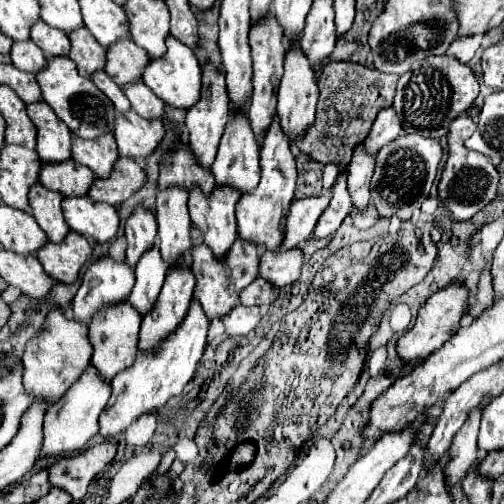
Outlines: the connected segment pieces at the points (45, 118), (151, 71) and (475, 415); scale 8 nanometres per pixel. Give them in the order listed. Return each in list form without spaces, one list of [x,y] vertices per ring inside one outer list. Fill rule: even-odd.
[[[34,102],[26,106],[30,120],[34,122],[36,134],[36,152],[44,162],[62,162],[70,158],[70,138],[72,132],[60,118],[56,118],[54,110],[44,102]]]
[[[168,36],[166,40],[166,54],[162,58],[150,58],[142,72],[142,82],[166,104],[176,106],[176,108],[192,108],[198,98],[200,98],[200,88],[202,88],[202,70],[200,62],[196,60],[194,52],[182,44],[180,40]]]
[[[472,410],[464,420],[462,428],[456,432],[452,446],[448,450],[448,460],[444,462],[446,482],[448,486],[460,482],[464,474],[476,464],[478,460],[478,426],[480,426],[480,410]]]

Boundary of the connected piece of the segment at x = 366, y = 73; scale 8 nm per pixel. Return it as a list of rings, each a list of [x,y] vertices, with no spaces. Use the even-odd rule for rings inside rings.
[[[328,62],[318,76],[318,108],[316,122],[294,140],[294,146],[320,164],[336,164],[340,170],[348,166],[352,146],[368,136],[368,130],[384,106],[392,106],[398,76],[380,74],[356,62]]]

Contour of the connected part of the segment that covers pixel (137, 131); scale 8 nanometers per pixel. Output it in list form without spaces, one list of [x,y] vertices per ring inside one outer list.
[[[134,110],[116,112],[114,116],[114,138],[118,152],[130,158],[146,158],[154,152],[164,136],[164,126],[158,118],[142,118]]]

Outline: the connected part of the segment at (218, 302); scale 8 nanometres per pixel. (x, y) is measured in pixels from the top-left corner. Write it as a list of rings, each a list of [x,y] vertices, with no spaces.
[[[236,238],[236,242],[232,244],[232,248],[218,258],[210,246],[206,244],[198,244],[192,246],[190,250],[192,256],[192,272],[196,276],[196,286],[194,286],[194,298],[200,300],[200,304],[204,306],[208,318],[214,316],[224,316],[228,314],[228,310],[232,310],[232,306],[238,304],[238,294],[244,286],[248,286],[256,276],[256,262],[258,262],[258,246],[254,242]]]

